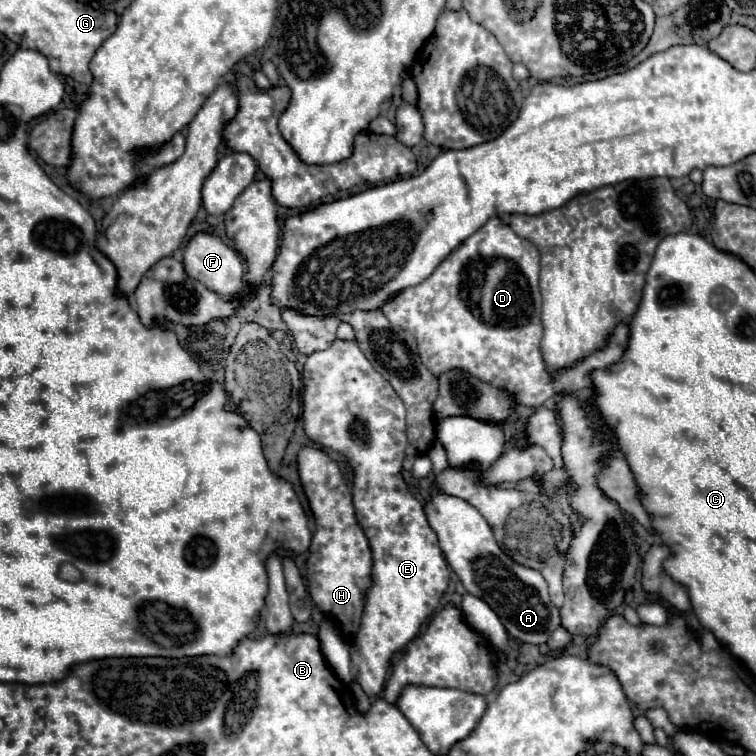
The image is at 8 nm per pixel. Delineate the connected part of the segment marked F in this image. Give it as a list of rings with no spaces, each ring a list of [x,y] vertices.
[[[198,232],[188,242],[188,246],[184,248],[184,268],[190,278],[196,278],[204,286],[208,286],[208,290],[212,290],[220,296],[226,296],[226,298],[240,294],[246,286],[246,282],[244,282],[246,266],[242,262],[242,258],[232,248],[228,248],[220,238],[216,238],[212,234]]]

